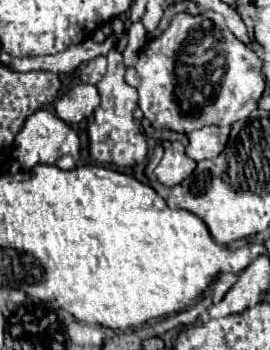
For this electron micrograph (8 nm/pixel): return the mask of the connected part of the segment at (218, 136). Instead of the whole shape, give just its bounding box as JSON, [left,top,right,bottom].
[185,127,229,161]

